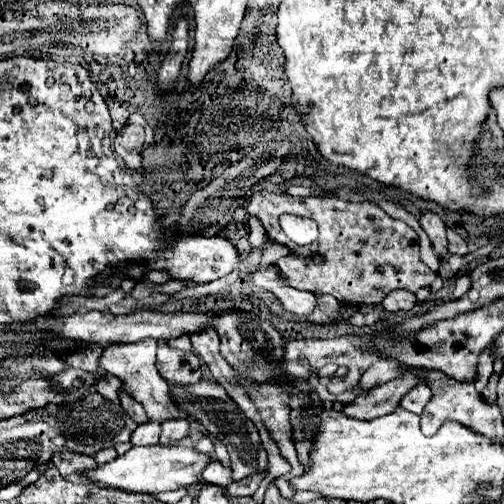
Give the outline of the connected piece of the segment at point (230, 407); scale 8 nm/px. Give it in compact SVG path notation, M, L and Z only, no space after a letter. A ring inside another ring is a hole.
M202 379L196 385L170 385L170 393L176 397L176 405L180 405L180 409L188 413L188 417L200 421L206 427L206 431L212 435L212 439L218 439L226 445L232 459L232 477L236 481L266 469L268 459L266 459L266 451L262 449L262 441L256 425L248 417L244 417L244 411L232 401L232 397L228 397L228 393L220 383Z

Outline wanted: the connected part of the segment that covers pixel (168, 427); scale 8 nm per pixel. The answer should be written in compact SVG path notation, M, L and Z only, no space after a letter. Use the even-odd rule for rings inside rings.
M180 419L180 421L164 421L162 423L162 437L160 443L162 445L172 445L174 441L182 439L188 433L188 421Z

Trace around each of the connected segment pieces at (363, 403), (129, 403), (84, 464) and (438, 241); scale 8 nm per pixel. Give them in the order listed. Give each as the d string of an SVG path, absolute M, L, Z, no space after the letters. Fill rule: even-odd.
M410 369L398 379L392 379L388 383L372 387L366 395L360 395L356 401L342 405L342 413L352 419L362 419L362 421L372 421L376 417L382 417L386 413L392 413L398 405L400 399L418 383L424 383L424 369Z
M124 385L120 387L118 395L120 395L120 403L122 403L122 407L124 407L124 411L126 411L128 415L132 415L132 417L134 417L138 423L144 423L144 421L148 421L144 407L142 407L142 405L140 405L140 403L138 403L134 397L128 397L128 393L126 393Z
M68 449L56 451L50 461L58 467L60 475L62 475L64 479L72 481L72 483L86 483L86 479L80 479L80 477L76 475L76 471L78 471L78 469L90 469L90 467L96 465L96 461L94 461L92 457L82 455L82 453L74 453L74 451L68 451Z
M424 211L418 221L420 221L420 227L426 231L426 235L430 237L430 241L434 245L434 253L442 259L448 253L444 221L436 213L432 213L432 211Z

